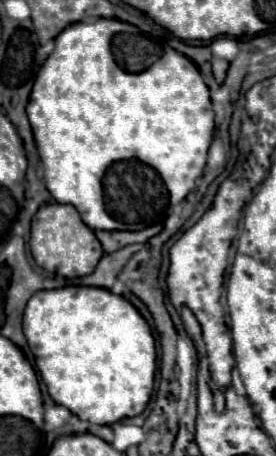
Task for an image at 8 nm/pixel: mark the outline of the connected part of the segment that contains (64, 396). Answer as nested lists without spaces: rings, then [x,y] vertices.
[[[90,286],[40,290],[24,308],[22,328],[28,346],[36,356],[40,376],[48,386],[48,394],[54,402],[68,408],[80,420],[92,424],[114,424],[122,418],[132,418],[144,412],[154,388],[156,346],[150,326],[128,300],[112,294],[106,288]]]

